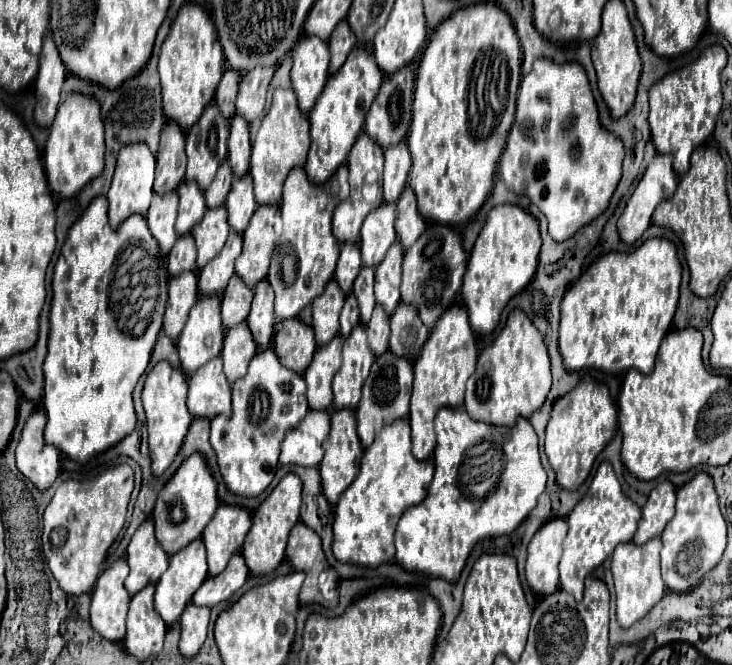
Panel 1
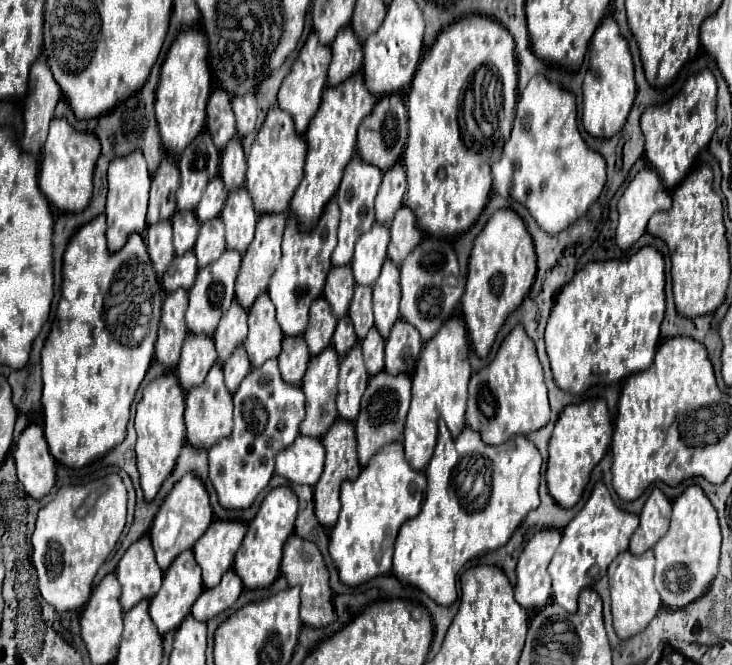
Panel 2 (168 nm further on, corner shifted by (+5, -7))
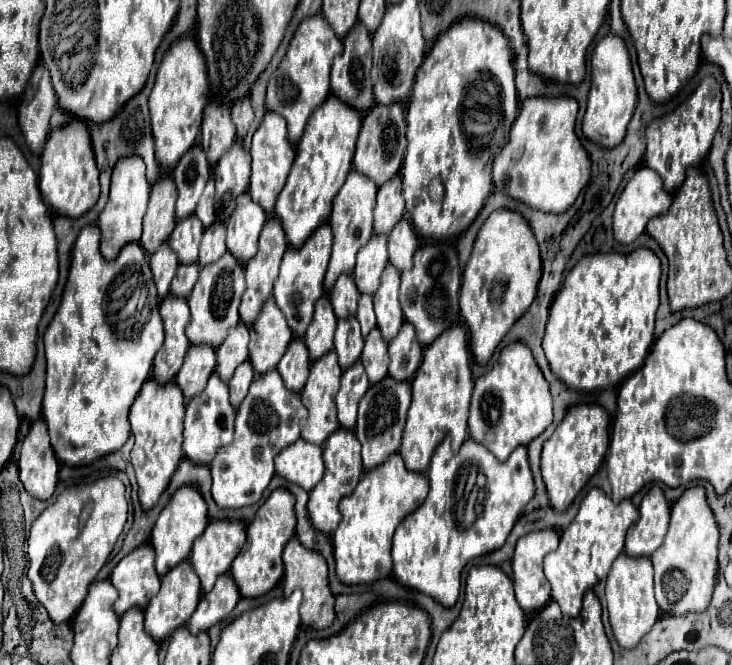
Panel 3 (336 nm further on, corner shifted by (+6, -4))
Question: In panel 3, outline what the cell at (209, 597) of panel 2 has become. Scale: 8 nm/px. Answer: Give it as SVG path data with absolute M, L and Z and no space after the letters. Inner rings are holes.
M229 573L221 575L215 583L215 587L209 593L201 595L201 601L195 609L195 613L191 615L191 621L187 623L191 633L199 633L199 631L207 631L209 627L213 627L215 623L219 623L221 619L225 619L237 605L241 593L233 581L233 577Z

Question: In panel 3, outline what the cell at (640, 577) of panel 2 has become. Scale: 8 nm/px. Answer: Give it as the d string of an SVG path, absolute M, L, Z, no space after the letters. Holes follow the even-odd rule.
M621 553L615 559L607 575L607 609L617 643L623 649L633 649L659 619L659 605L654 594L654 571L649 557L629 557L627 553Z

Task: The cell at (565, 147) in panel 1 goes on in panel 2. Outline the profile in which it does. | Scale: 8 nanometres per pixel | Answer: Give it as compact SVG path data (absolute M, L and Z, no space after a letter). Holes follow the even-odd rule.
M534 76L534 80L530 80L526 92L522 92L518 98L512 134L504 144L500 160L492 166L492 178L494 192L506 198L512 196L520 204L524 204L538 222L538 226L548 234L562 232L568 224L576 222L580 216L586 214L586 210L600 196L606 184L606 162L598 152L592 152L584 144L578 132L574 94L562 90L554 82L548 82L544 76Z

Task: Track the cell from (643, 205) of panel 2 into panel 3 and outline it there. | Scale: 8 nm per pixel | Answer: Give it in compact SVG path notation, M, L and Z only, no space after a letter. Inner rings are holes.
M649 167L637 169L635 175L625 185L625 189L623 189L623 193L615 205L615 213L613 213L613 235L615 235L615 239L621 245L631 245L645 231L647 221L655 215L665 213L665 209L669 209L669 205L671 205L671 195L665 193L665 189L661 187L661 179L657 177L657 173L653 173Z

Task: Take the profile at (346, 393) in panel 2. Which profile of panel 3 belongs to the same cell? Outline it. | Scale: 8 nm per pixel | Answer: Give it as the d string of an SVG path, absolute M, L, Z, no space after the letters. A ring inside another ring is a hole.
M355 361L349 369L343 371L341 375L341 389L335 397L337 403L337 413L339 413L339 423L345 429L353 429L355 419L357 419L357 409L359 401L369 389L369 379L365 375L365 369L361 361Z

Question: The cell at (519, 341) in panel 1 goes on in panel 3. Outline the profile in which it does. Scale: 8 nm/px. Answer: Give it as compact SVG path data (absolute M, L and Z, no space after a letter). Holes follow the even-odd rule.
M507 345L495 367L475 381L469 409L469 433L499 461L505 461L517 445L529 445L553 421L551 391L527 345Z

